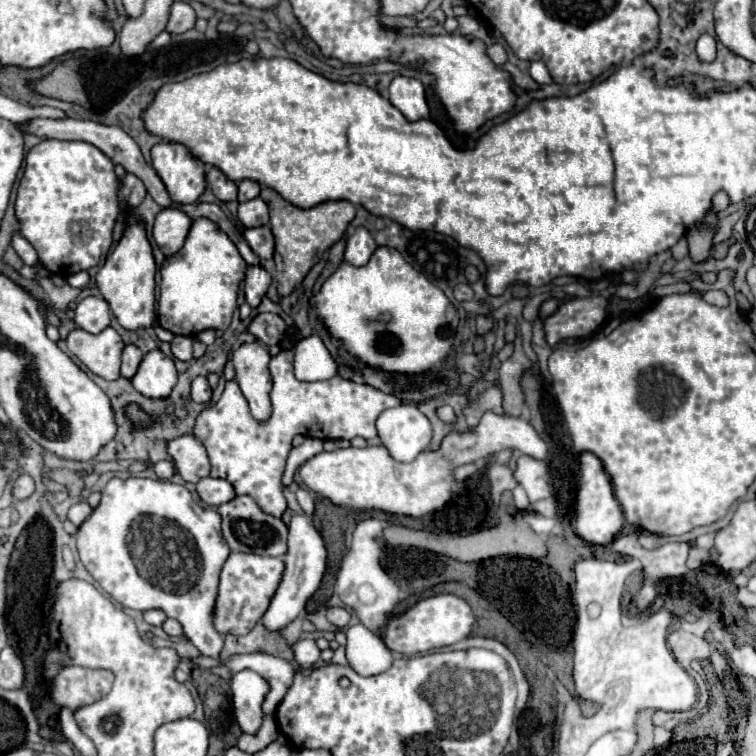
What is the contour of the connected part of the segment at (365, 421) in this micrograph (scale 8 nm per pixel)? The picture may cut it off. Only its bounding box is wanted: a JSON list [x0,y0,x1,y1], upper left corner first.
[194,350,400,516]

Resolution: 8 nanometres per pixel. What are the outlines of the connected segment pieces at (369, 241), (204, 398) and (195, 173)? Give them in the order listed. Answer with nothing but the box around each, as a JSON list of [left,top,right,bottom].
[[344,228,378,266],[190,376,212,404],[152,142,206,204]]

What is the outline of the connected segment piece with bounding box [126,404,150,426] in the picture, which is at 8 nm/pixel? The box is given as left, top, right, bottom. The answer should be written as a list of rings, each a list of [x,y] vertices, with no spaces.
[[[132,404],[132,406],[128,406],[126,408],[126,412],[128,412],[128,416],[130,416],[130,420],[136,424],[136,426],[146,426],[148,422],[150,422],[150,418],[136,406],[136,404]]]

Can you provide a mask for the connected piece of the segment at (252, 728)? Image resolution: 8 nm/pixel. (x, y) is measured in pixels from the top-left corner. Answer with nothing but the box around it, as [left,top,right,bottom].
[230,670,270,734]

